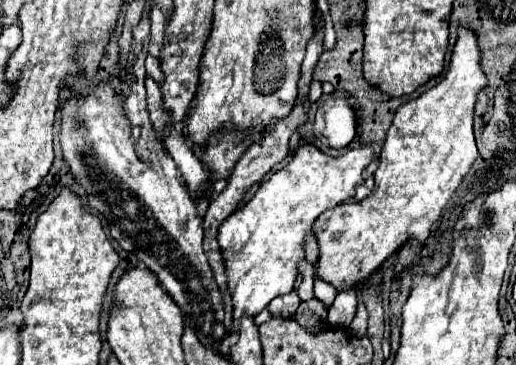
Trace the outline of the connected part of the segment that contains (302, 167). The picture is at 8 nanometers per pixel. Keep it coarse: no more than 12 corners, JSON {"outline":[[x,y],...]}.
{"outline":[[300,144],[218,244],[234,330],[294,290],[324,210],[354,198],[372,158]]}

